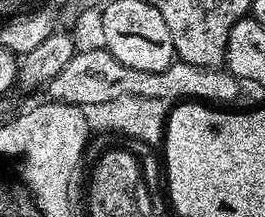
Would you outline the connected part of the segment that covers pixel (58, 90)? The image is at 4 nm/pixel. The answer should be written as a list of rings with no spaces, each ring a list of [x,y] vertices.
[[[97,48],[97,50],[81,49],[48,82],[46,87],[47,97],[54,102],[65,102],[71,106],[89,108],[94,104],[103,104],[108,100],[118,97],[138,96],[149,97],[151,100],[164,98],[167,100],[199,100],[204,104],[228,104],[240,94],[241,83],[235,76],[224,68],[207,70],[201,66],[191,66],[179,60],[173,61],[162,72],[138,72],[138,68],[126,68],[109,50]]]

